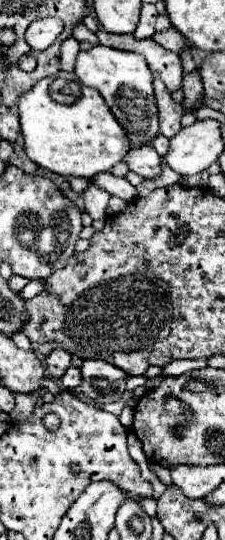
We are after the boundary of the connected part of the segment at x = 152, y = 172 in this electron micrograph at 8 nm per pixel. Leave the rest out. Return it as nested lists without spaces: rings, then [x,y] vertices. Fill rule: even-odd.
[[[152,146],[142,148],[130,148],[128,156],[124,158],[128,168],[144,178],[156,178],[162,174],[162,158]]]

